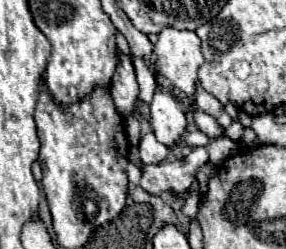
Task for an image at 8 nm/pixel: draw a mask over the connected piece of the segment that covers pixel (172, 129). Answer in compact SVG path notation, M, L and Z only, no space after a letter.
M156 92L150 104L150 124L158 142L174 146L186 130L186 112L168 92Z

